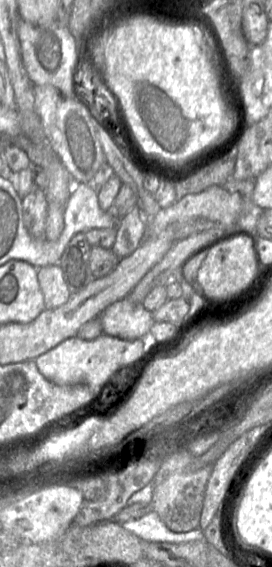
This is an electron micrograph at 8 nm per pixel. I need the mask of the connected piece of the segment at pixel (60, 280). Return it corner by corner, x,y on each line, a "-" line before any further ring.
47,265
38,269
38,281
43,292
45,309
55,309
65,304
71,293
64,280
61,267

